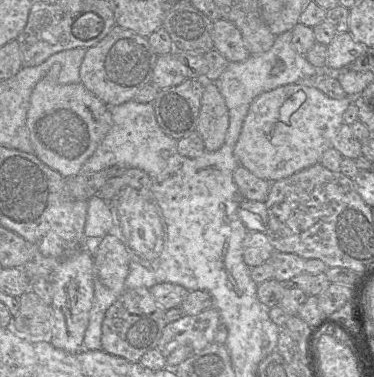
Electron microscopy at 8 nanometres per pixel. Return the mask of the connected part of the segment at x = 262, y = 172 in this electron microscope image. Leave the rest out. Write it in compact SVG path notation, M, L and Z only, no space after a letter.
M312 83L287 84L262 93L250 105L235 145L239 165L261 179L275 182L320 163L352 102L353 98L347 96L332 99Z

